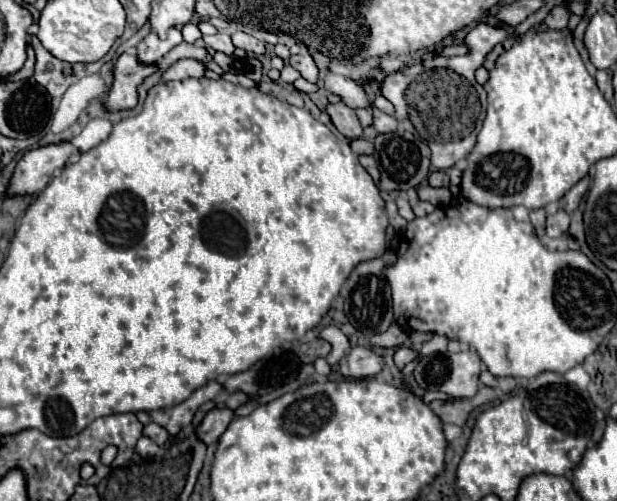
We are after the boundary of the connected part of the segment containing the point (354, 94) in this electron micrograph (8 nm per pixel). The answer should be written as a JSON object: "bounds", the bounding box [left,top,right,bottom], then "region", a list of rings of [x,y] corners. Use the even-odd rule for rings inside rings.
{"bounds":[324,74,370,108],"region":[[[326,74],[324,78],[324,88],[332,94],[338,94],[342,98],[344,104],[348,104],[350,108],[368,108],[370,100],[368,94],[364,92],[364,88],[360,84],[356,84],[354,80],[346,78],[346,76],[336,76],[336,74]]]}

